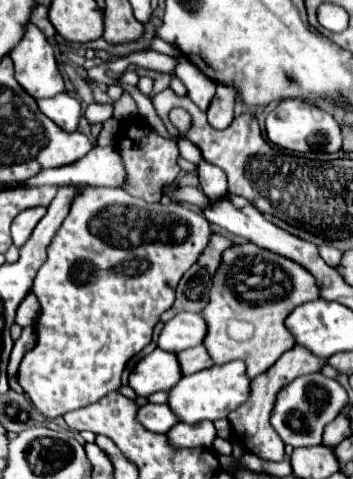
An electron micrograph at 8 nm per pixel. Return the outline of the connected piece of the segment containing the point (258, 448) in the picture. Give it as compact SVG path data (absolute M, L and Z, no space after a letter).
M297 344L297 346L293 346L293 350L285 352L265 374L261 374L261 376L257 376L253 380L253 390L251 390L249 398L245 400L245 406L239 406L237 410L233 410L227 416L233 430L235 430L235 434L239 436L239 440L243 442L243 446L249 452L253 452L253 454L257 454L257 456L261 456L265 460L277 460L277 462L285 458L285 444L281 442L281 438L277 438L277 432L273 430L273 426L269 422L269 416L271 416L271 410L273 410L273 404L275 404L275 396L283 386L287 386L295 378L311 374L311 372L319 372L319 368L323 364L325 364L323 360L319 360L307 348Z

